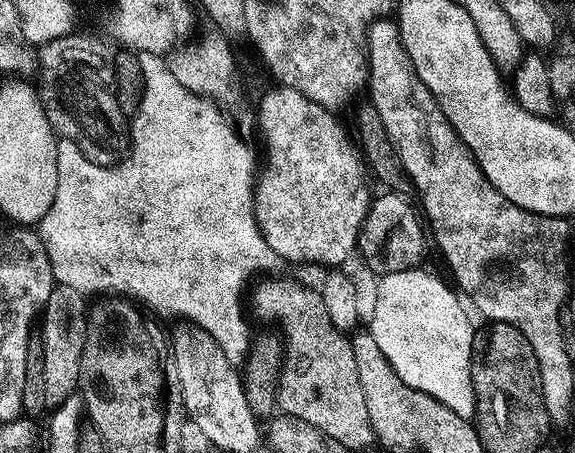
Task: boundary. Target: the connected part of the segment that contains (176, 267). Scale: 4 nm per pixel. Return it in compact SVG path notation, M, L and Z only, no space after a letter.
M168 75L161 78L158 81L154 81L152 87L145 87L144 97L146 102L142 103L142 114L138 120L139 123L146 125L146 138L138 138L135 137L133 141L131 141L128 147L128 153L123 157L121 162L115 162L113 166L101 166L100 164L96 164L92 160L88 160L84 156L84 152L80 152L80 148L73 142L73 140L69 138L59 137L58 140L58 183L56 184L56 200L52 200L52 208L48 208L48 212L42 218L40 224L45 231L45 238L47 241L47 246L50 250L50 256L53 258L51 264L57 269L57 275L61 277L61 279L65 279L65 282L70 283L71 286L126 286L126 270L142 270L145 271L142 274L142 286L146 286L146 294L142 294L142 290L126 290L126 294L134 294L138 295L138 298L147 299L149 301L150 306L157 307L157 310L161 311L162 314L186 314L190 315L190 318L195 318L199 322L201 322L202 326L209 327L209 330L213 331L213 334L216 335L216 340L219 345L222 347L223 353L227 355L227 357L231 360L240 360L245 359L247 357L248 351L252 345L252 333L250 334L250 330L246 327L246 322L242 319L242 289L246 286L246 281L249 280L250 277L253 276L257 270L270 270L274 265L280 262L278 254L276 252L272 252L272 248L268 246L268 240L263 236L261 228L258 226L258 220L254 215L254 195L256 193L256 177L254 178L254 154L252 151L246 147L246 142L239 134L239 131L235 129L233 125L228 121L227 115L225 113L220 112L219 107L215 105L215 103L194 94L191 90L186 89L185 85L178 84L178 86L174 86L175 79Z

